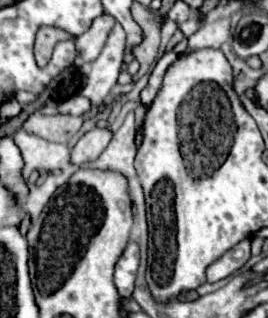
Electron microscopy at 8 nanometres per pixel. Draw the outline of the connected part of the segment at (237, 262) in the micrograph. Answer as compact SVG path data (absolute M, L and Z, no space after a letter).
M252 237L242 239L234 249L230 249L230 251L224 253L216 263L212 263L212 265L208 267L208 271L206 271L208 283L220 281L220 279L232 275L234 271L238 271L240 267L244 267L246 261L250 259L250 241L252 241Z

